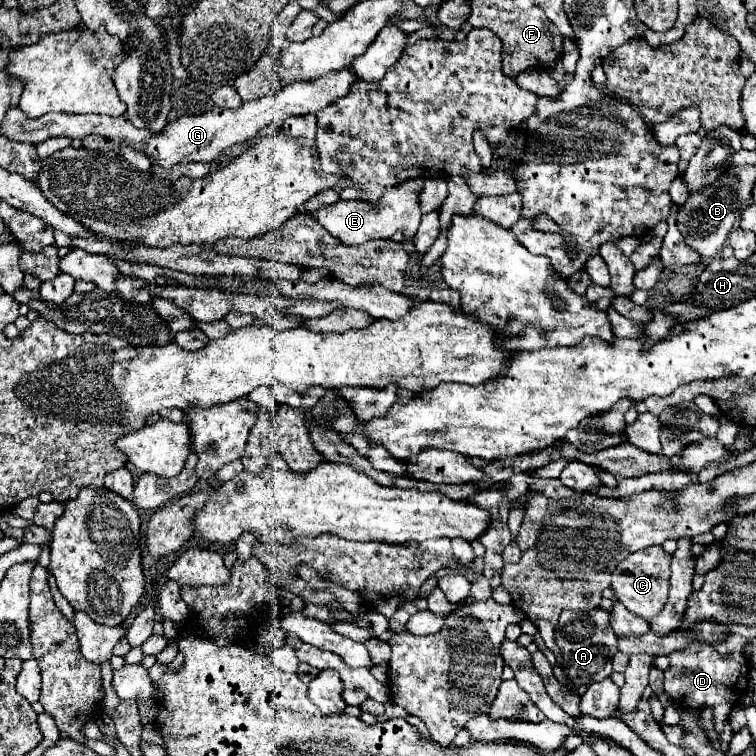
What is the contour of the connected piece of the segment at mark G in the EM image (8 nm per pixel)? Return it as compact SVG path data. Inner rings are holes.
M343 69L341 73L329 73L317 81L307 81L307 83L293 83L289 89L279 89L273 95L261 97L257 101L245 101L239 109L213 109L205 115L183 115L169 125L157 135L153 135L147 141L147 157L161 165L161 167L173 167L183 161L213 161L221 151L233 147L235 143L243 143L247 139L257 137L257 133L275 121L285 121L287 117L293 115L307 115L307 113L317 113L319 109L327 107L329 101L335 101L343 97L349 91L349 85L355 81L353 71Z

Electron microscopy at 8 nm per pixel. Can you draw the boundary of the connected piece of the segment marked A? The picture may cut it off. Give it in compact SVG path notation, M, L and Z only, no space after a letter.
M591 609L591 611L565 611L559 617L559 625L555 627L555 639L557 645L563 651L563 657L557 659L557 671L555 677L561 679L561 685L565 685L571 693L581 695L593 681L601 681L609 677L611 673L611 659L617 653L617 637L609 629L609 611L605 609Z

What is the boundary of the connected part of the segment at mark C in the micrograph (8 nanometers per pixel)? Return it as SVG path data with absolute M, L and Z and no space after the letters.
M653 545L647 549L641 549L637 553L631 553L625 561L621 561L613 571L613 591L619 603L623 603L631 613L641 615L649 621L649 617L657 615L657 609L665 603L667 589L669 589L669 563L671 555L663 551L661 545Z

